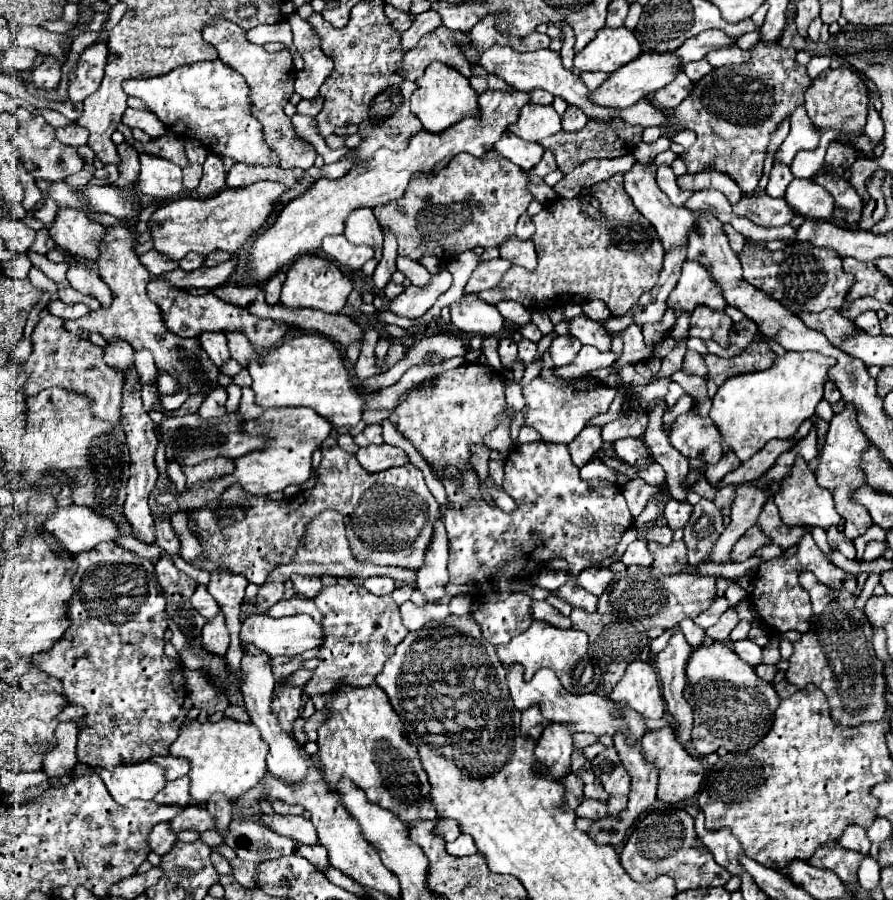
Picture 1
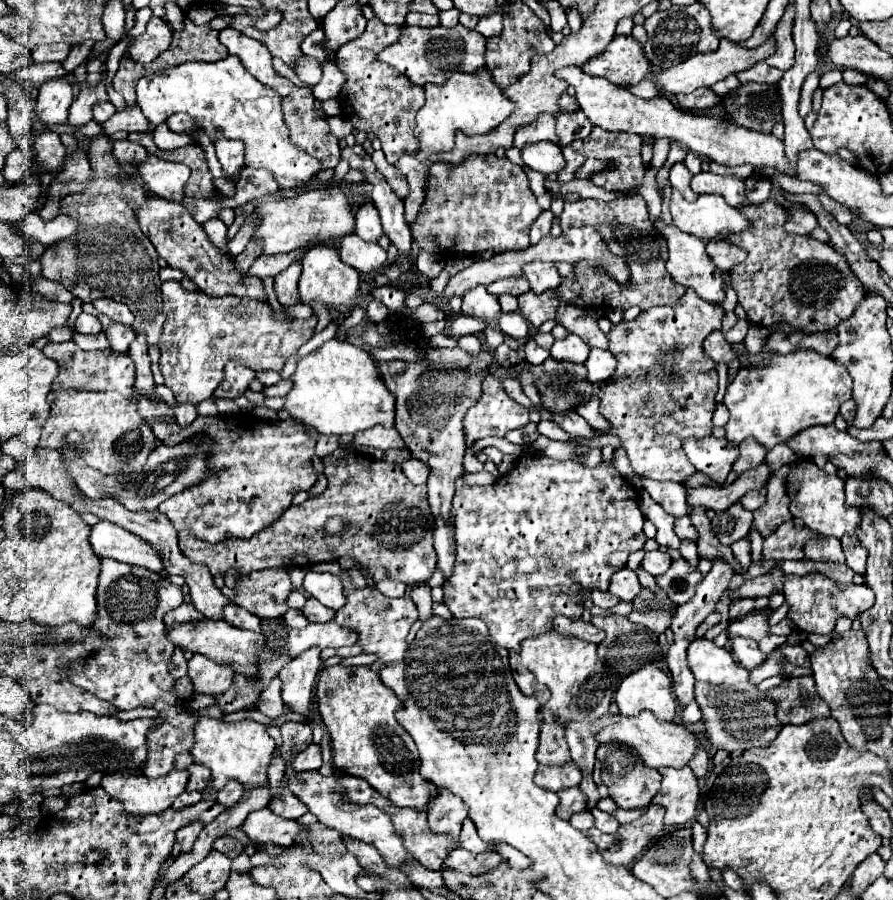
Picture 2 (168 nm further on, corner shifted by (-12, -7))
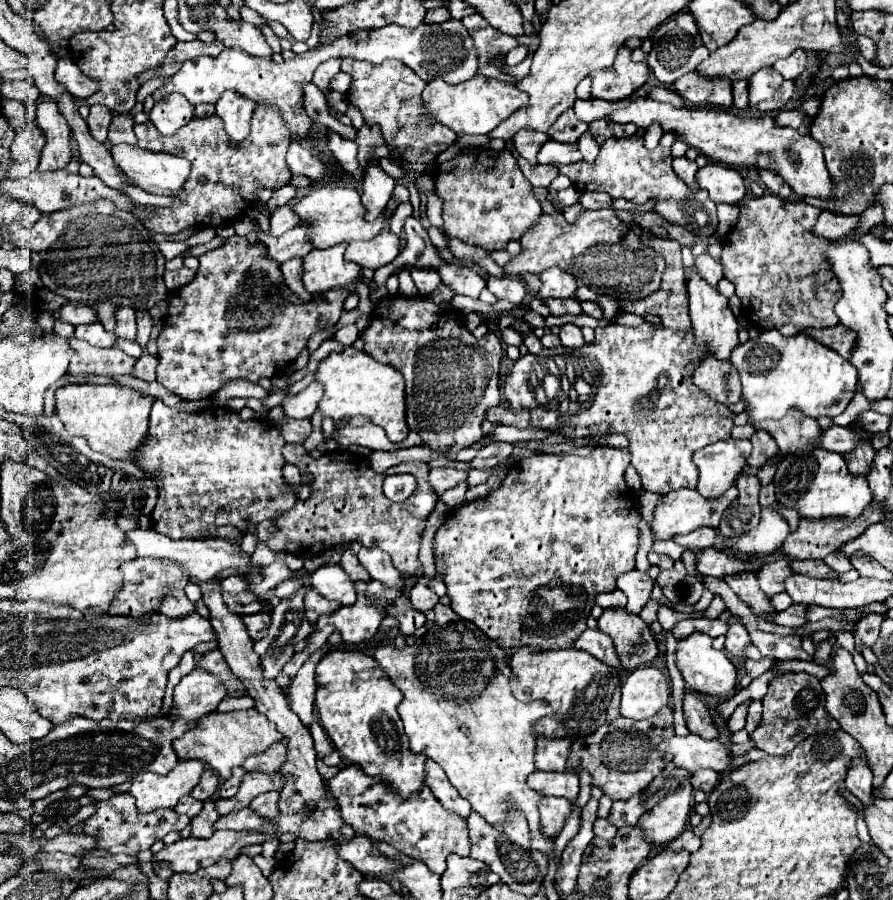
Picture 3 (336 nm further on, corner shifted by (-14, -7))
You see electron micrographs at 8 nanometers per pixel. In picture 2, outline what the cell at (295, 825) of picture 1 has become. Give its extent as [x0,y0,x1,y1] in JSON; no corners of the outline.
[241,808,301,846]

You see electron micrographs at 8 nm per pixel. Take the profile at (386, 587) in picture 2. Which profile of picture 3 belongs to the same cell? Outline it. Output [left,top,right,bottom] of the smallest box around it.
[359,550,403,586]

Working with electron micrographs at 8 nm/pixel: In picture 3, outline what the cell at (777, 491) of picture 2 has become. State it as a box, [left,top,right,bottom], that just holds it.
[725,502,789,556]

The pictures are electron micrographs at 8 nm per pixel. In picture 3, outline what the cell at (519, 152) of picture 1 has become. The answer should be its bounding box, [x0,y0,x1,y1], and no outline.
[537,140,581,164]

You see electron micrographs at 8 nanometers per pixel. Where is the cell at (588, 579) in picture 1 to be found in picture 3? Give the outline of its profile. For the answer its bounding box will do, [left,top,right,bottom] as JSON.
[617,570,653,614]

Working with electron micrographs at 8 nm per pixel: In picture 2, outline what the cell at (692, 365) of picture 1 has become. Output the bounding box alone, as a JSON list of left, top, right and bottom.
[713,404,730,427]

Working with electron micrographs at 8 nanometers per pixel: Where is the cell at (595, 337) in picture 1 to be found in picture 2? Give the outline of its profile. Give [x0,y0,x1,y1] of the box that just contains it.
[555,302,609,348]

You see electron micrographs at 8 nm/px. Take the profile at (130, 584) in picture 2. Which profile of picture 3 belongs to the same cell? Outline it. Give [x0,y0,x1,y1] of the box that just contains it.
[109,558,189,620]

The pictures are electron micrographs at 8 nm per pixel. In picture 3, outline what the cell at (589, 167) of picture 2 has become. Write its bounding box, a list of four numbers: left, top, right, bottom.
[557,136,717,236]

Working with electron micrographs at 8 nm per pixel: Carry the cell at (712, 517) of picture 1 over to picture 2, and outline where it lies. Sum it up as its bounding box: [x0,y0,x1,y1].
[711,502,753,546]

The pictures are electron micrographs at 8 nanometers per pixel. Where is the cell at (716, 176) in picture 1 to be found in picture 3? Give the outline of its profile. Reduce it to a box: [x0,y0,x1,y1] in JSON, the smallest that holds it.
[695,162,745,204]

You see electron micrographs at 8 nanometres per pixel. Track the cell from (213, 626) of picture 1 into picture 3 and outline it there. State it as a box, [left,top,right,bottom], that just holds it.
[171,668,227,718]

